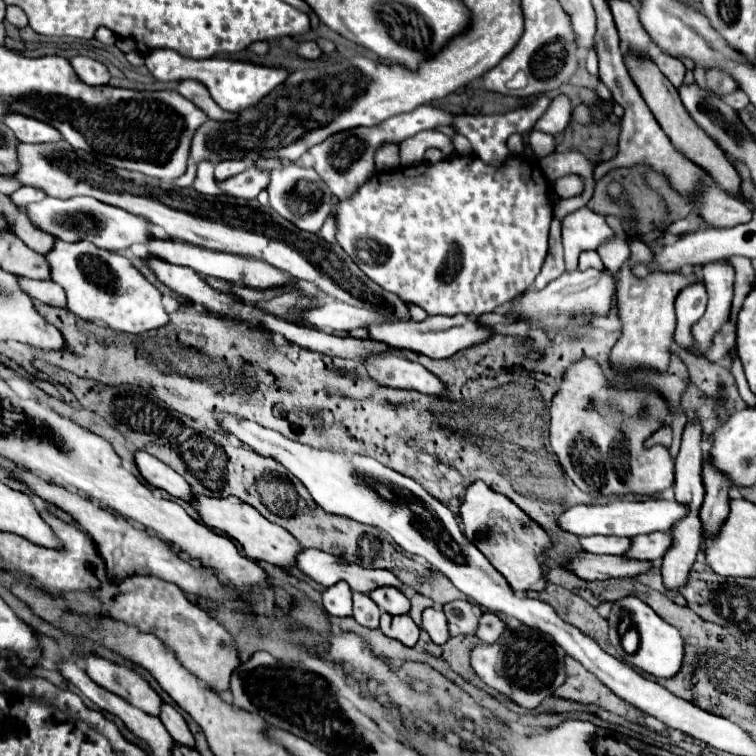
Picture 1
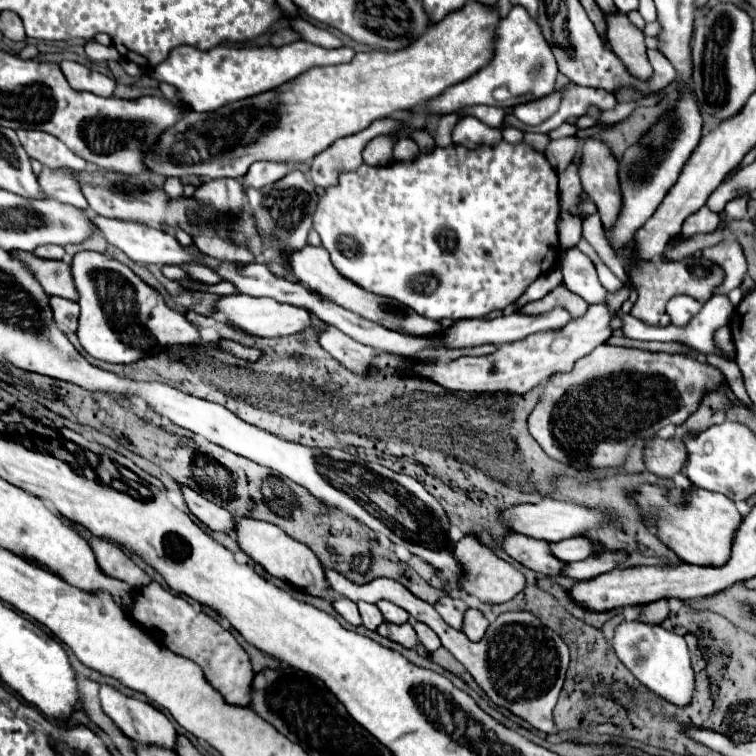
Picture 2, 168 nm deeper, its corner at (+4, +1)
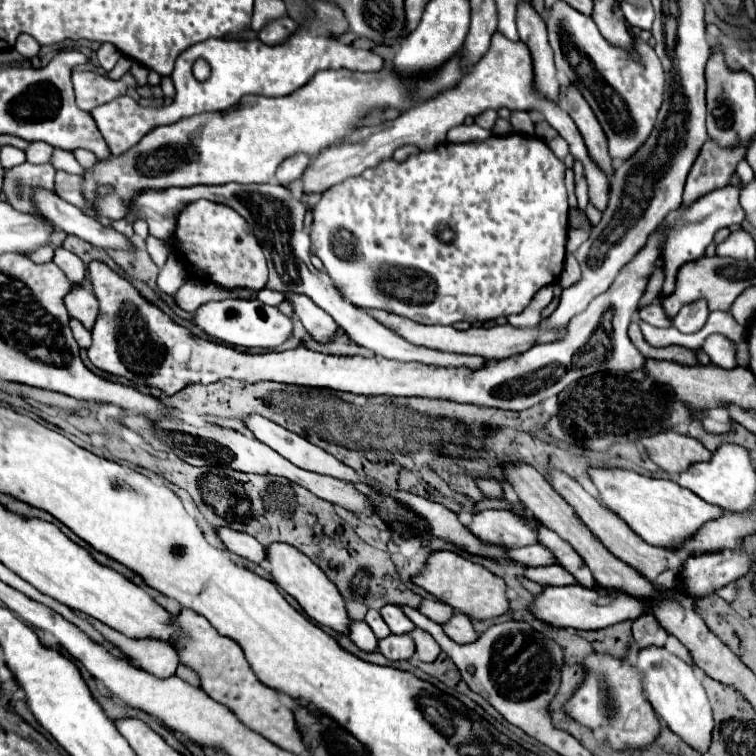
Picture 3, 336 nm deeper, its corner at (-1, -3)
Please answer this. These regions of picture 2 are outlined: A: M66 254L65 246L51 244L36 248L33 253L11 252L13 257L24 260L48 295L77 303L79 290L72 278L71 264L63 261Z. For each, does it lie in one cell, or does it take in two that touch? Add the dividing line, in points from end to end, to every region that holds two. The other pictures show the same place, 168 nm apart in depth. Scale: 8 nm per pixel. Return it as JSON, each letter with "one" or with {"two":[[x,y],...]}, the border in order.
{"A":{"two":[[32,253],[42,259],[62,260]]}}

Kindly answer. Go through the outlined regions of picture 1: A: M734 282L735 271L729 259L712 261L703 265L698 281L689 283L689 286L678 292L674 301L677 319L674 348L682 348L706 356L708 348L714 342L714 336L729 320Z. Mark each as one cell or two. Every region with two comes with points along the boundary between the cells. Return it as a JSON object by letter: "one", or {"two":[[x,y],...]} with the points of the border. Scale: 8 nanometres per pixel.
{"A":{"two":[[699,279],[704,282],[707,300],[703,314],[690,328],[689,336],[694,351]]}}

